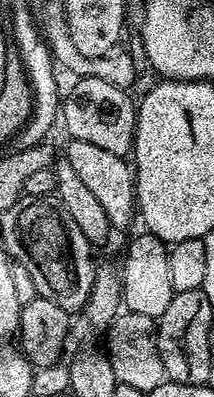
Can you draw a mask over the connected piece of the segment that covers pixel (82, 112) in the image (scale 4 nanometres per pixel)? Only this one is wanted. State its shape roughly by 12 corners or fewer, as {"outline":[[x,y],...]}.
{"outline":[[96,76],[60,103],[66,135],[128,159],[137,102]]}

